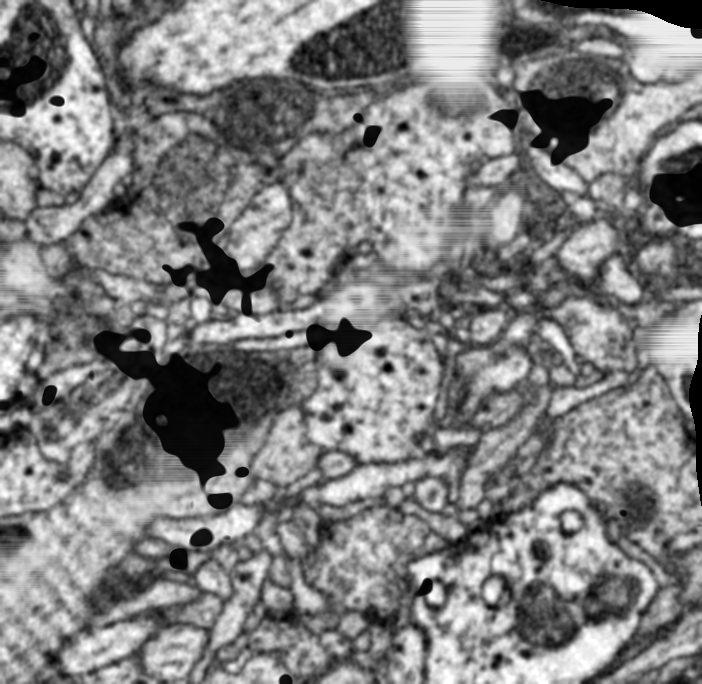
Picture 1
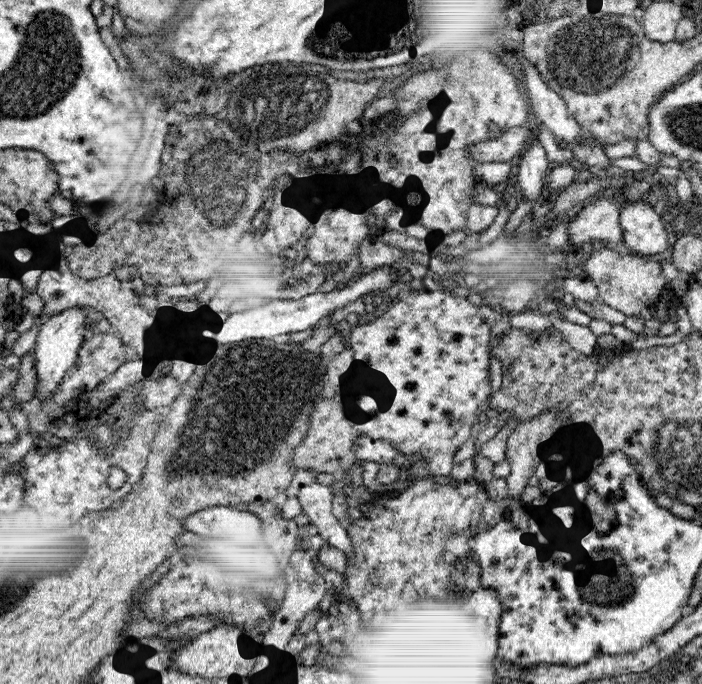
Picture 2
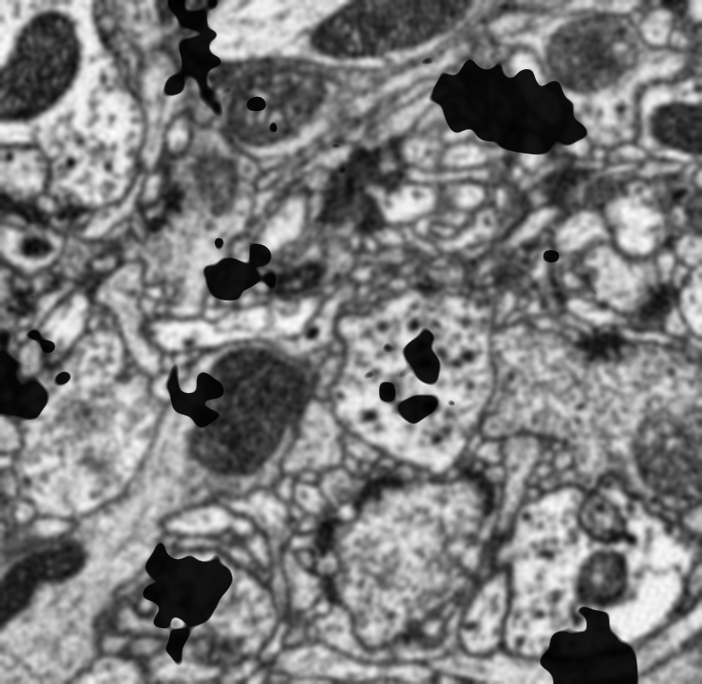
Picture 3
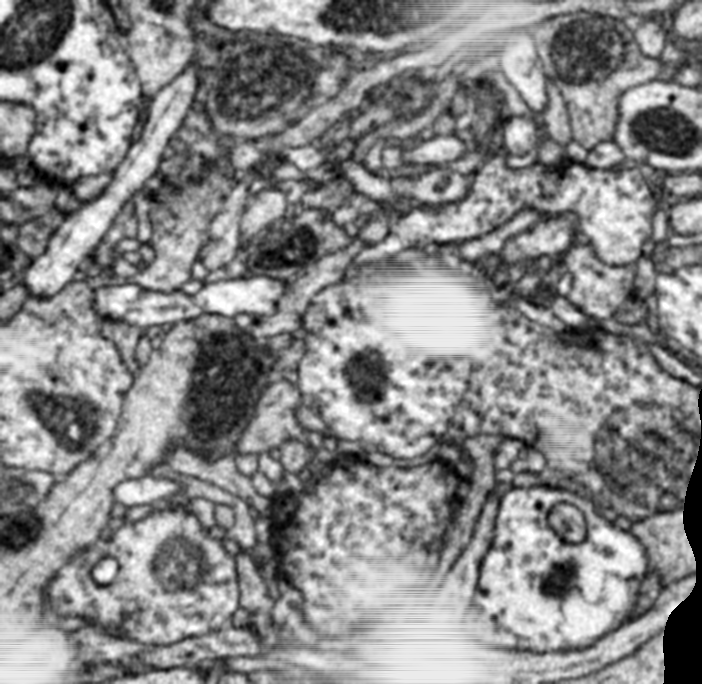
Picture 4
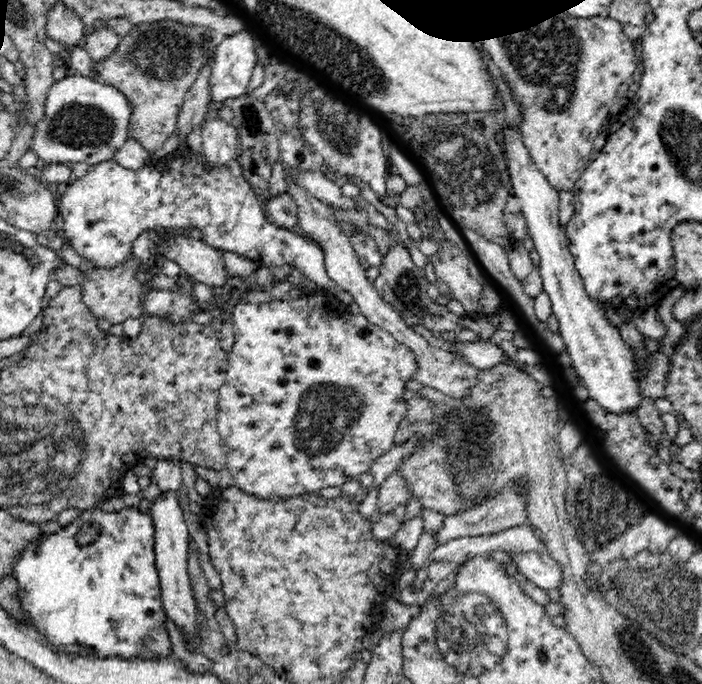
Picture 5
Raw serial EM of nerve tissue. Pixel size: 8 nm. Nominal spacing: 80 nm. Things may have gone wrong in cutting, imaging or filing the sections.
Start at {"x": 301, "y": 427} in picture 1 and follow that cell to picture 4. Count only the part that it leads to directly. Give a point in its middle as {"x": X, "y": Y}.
{"x": 276, "y": 422}

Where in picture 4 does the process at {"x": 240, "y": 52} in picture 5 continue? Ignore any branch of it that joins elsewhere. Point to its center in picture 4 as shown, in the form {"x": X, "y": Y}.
{"x": 519, "y": 60}

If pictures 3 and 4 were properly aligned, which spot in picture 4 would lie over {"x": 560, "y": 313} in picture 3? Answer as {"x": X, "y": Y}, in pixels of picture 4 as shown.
{"x": 540, "y": 309}

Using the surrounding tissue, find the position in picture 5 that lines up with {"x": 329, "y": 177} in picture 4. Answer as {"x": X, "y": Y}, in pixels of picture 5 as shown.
{"x": 393, "y": 225}

